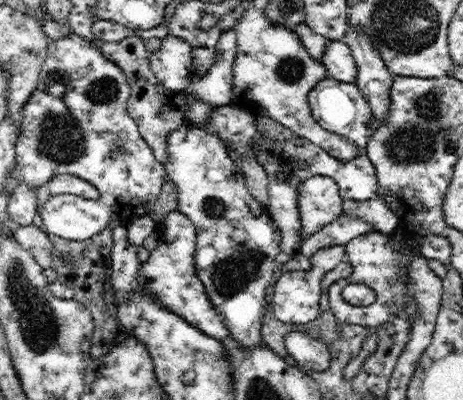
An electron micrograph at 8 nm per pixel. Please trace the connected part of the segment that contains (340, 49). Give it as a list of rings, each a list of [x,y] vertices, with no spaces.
[[[345,40],[327,42],[322,64],[329,70],[333,78],[341,82],[356,82],[358,67]]]

